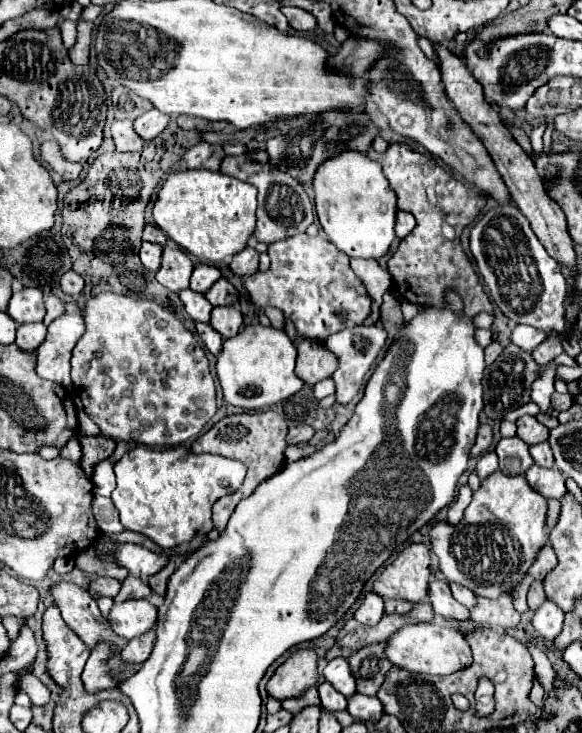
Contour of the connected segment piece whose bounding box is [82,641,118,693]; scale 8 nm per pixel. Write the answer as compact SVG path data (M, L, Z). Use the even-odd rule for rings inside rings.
M102 641L92 649L90 659L88 659L84 673L82 673L82 683L88 693L98 693L98 691L114 687L114 683L118 683L116 679L108 677L108 665L106 665L108 653L110 653L110 649Z

